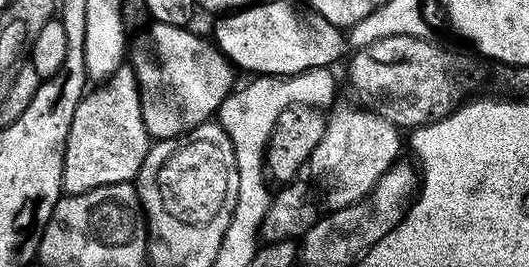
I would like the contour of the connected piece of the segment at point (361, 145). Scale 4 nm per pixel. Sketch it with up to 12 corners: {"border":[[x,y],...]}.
{"border":[[341,107],[307,167],[333,184],[326,208],[358,203],[398,162],[402,132]]}

